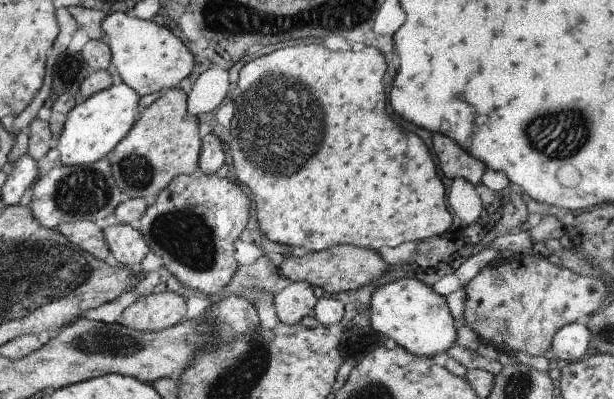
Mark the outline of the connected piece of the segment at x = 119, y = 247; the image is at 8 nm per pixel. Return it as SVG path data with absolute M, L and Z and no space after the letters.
M136 224L106 226L102 232L110 250L112 264L120 264L124 268L140 266L142 258L150 250L142 232L136 228Z

